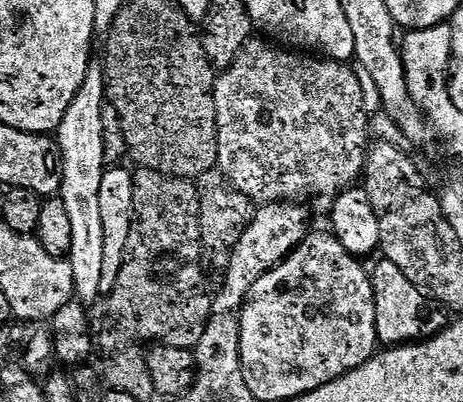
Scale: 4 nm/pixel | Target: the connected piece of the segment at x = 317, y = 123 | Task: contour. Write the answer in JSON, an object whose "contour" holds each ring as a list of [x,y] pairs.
{"contour":[[[254,37],[243,45],[239,57],[228,69],[216,76],[214,85],[215,114],[218,117],[218,157],[216,166],[229,180],[239,193],[243,193],[254,204],[264,205],[266,203],[280,203],[292,200],[292,195],[301,195],[304,191],[310,191],[317,198],[317,203],[325,209],[332,208],[334,199],[342,191],[350,190],[362,178],[365,169],[365,159],[368,155],[369,123],[371,117],[366,113],[364,106],[363,90],[354,68],[349,63],[336,63],[333,59],[314,57],[309,53],[298,53],[293,49],[286,49],[281,45],[274,45],[264,38]]]}

